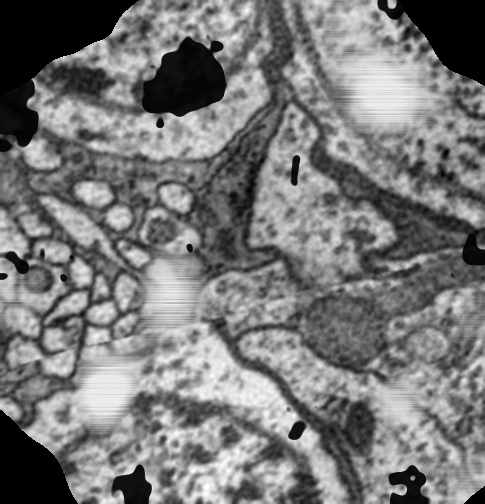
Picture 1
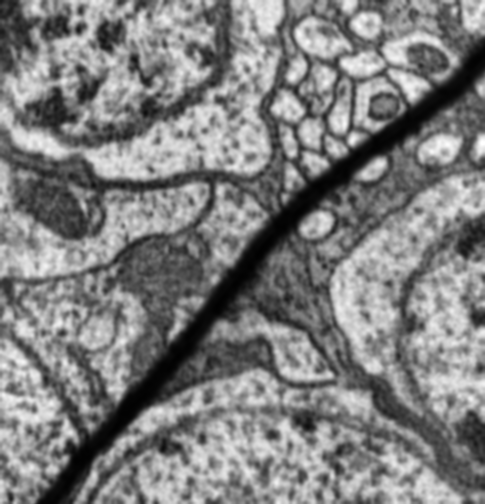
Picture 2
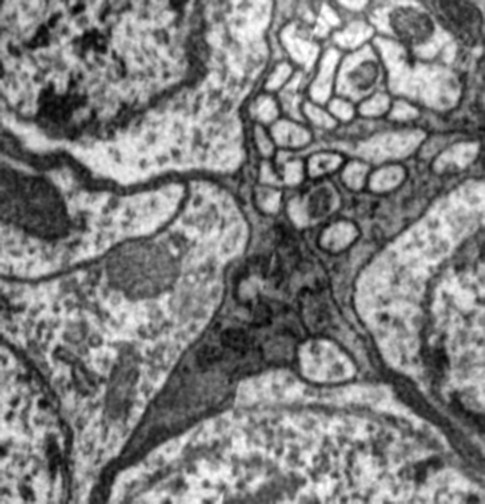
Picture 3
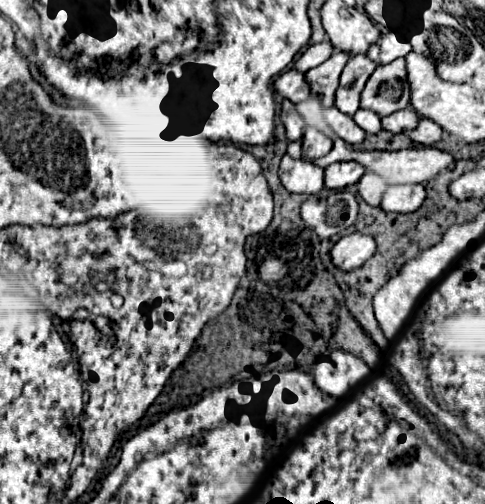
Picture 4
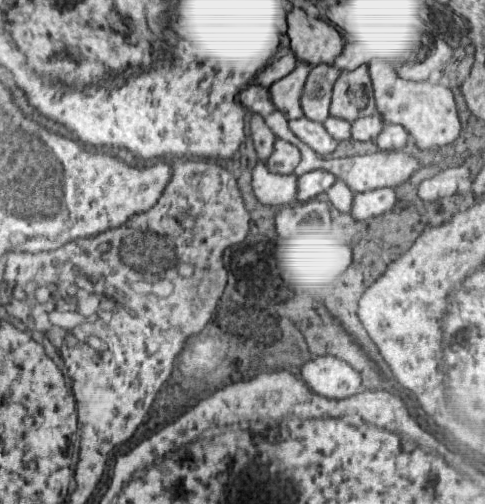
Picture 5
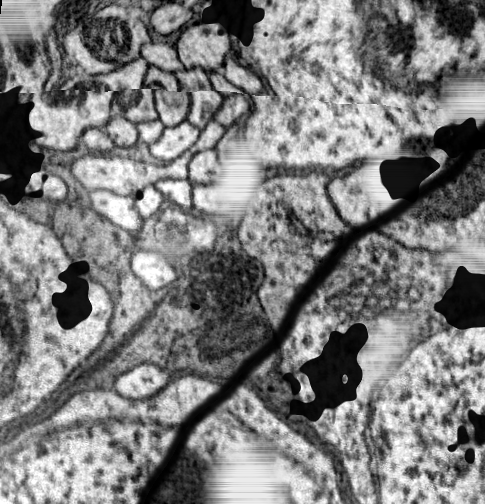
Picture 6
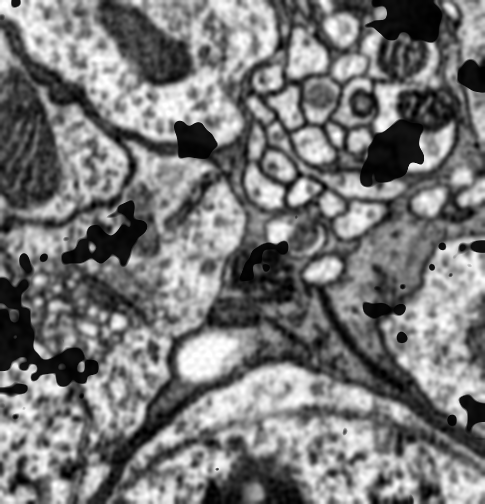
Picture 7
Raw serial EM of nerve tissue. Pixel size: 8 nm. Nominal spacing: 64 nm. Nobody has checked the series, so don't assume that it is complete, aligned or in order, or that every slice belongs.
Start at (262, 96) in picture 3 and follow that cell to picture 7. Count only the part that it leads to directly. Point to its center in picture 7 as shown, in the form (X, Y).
(258, 107)

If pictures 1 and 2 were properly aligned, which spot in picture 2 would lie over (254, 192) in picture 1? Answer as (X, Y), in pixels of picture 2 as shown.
(272, 284)

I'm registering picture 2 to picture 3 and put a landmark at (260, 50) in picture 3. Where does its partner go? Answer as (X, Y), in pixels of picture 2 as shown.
(276, 47)

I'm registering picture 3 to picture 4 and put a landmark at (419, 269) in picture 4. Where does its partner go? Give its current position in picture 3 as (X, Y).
(399, 252)

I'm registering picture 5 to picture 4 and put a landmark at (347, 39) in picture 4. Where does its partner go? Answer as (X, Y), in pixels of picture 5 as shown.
(312, 46)

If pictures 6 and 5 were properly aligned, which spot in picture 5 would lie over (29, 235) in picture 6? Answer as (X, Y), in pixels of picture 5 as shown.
(451, 242)

